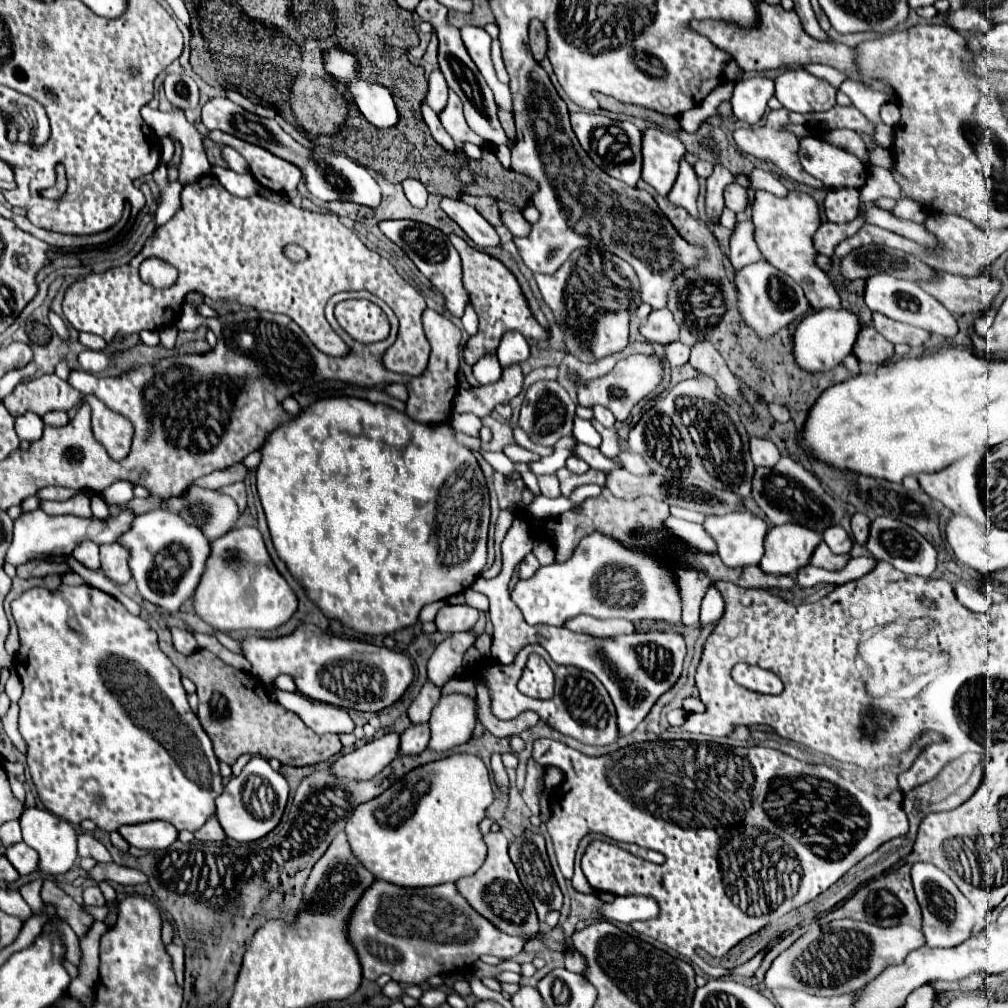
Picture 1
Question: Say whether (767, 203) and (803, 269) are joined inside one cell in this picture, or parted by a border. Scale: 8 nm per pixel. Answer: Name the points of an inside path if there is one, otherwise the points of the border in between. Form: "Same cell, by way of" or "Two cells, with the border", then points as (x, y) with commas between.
Same cell, by way of (795, 259)

